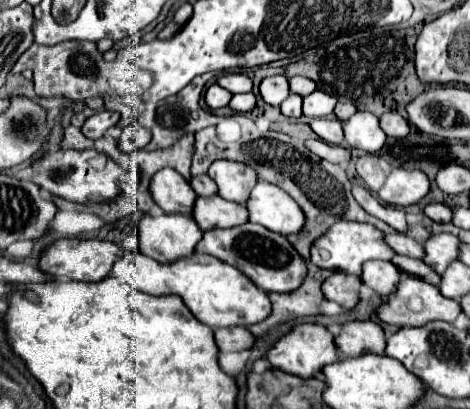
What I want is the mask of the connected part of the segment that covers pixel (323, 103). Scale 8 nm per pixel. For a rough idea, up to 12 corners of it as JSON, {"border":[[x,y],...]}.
{"border":[[317,89],[303,97],[303,115],[331,115],[335,97]]}

